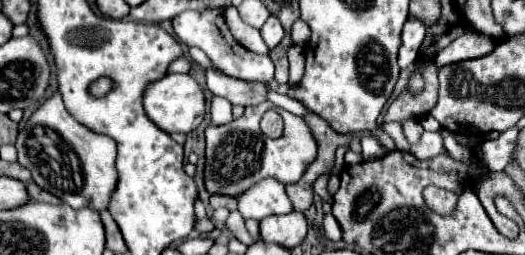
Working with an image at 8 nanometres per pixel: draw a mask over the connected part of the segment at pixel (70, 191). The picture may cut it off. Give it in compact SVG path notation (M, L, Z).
M54 92L24 124L16 140L16 150L18 162L32 172L32 180L42 186L42 190L58 196L72 208L90 208L96 212L108 208L118 182L116 142L110 136L94 134L70 118L58 92Z

